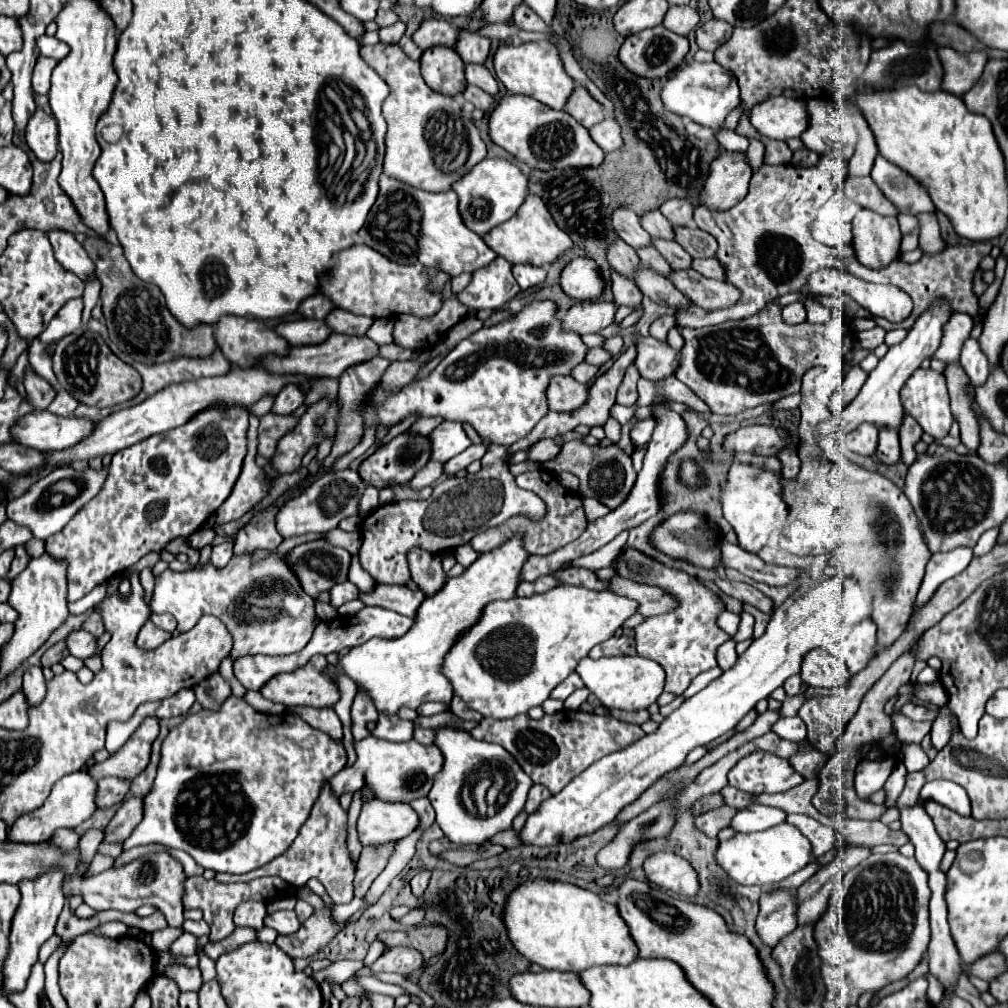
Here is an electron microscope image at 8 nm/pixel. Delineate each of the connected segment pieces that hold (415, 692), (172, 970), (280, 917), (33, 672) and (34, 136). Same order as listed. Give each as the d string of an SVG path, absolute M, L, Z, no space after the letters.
M510 538L506 546L484 552L478 560L464 570L462 576L448 578L446 584L432 596L426 596L420 604L412 628L400 638L372 638L356 648L352 648L346 656L340 658L338 664L328 664L324 676L338 682L344 674L354 680L358 690L364 690L374 702L378 714L396 716L402 706L418 708L424 702L450 702L452 688L448 686L448 678L440 674L440 664L448 646L472 626L482 608L492 600L510 600L516 594L516 586L520 584L520 568L528 552L522 548L520 538Z
M170 964L164 970L164 976L174 980L180 990L192 990L198 992L202 986L202 972L200 968L190 968L186 964Z
M280 910L280 912L268 914L264 918L264 926L274 928L278 934L292 934L292 932L296 932L300 928L300 922L298 922L298 918L296 918L294 912Z
M30 666L24 672L24 686L22 686L28 704L36 706L36 702L42 702L44 694L46 694L46 680L42 674L42 666Z
M36 110L24 128L24 142L40 162L52 160L58 152L56 120L44 110Z

